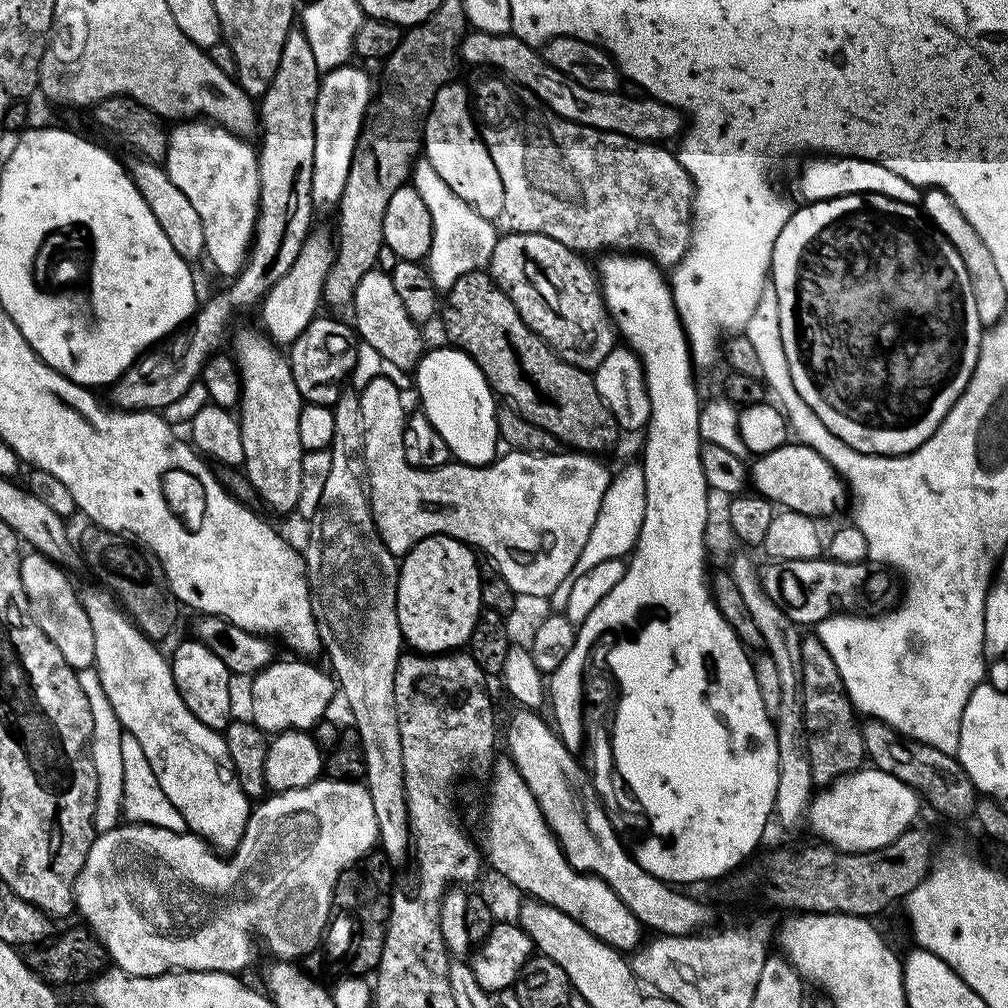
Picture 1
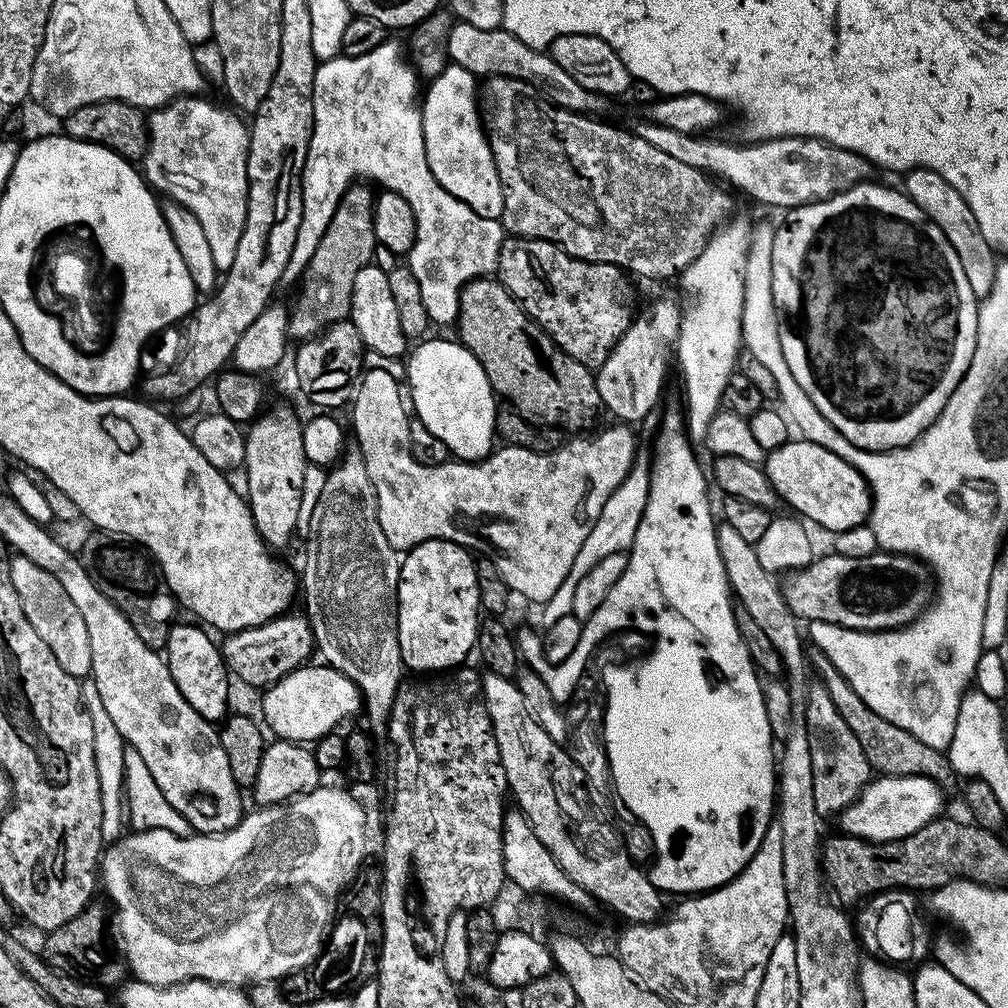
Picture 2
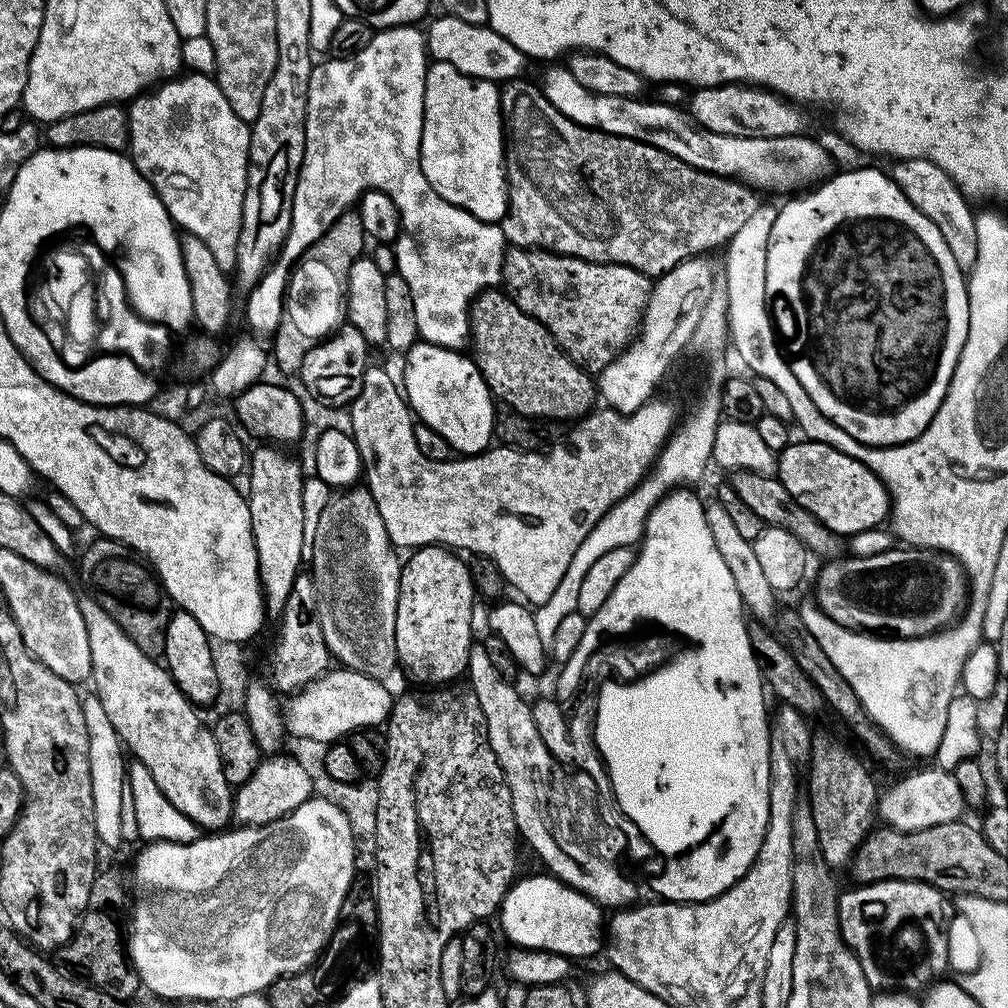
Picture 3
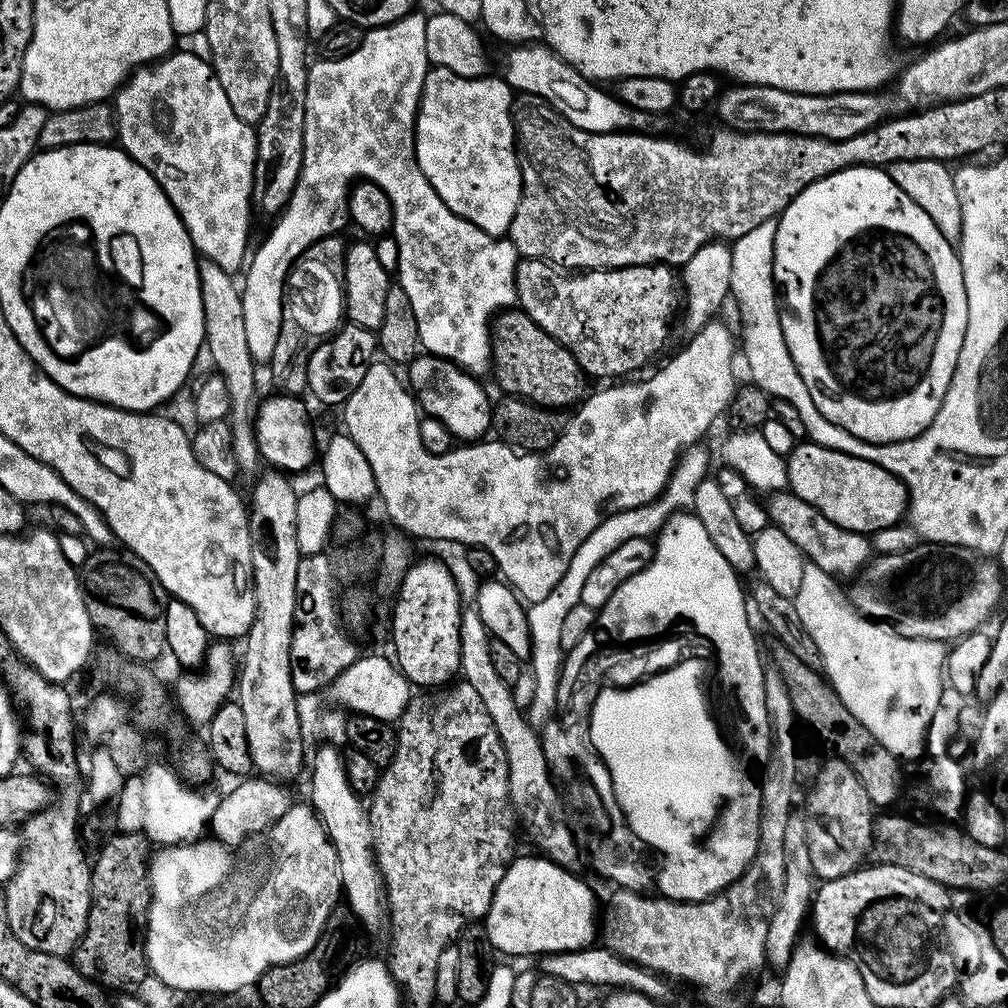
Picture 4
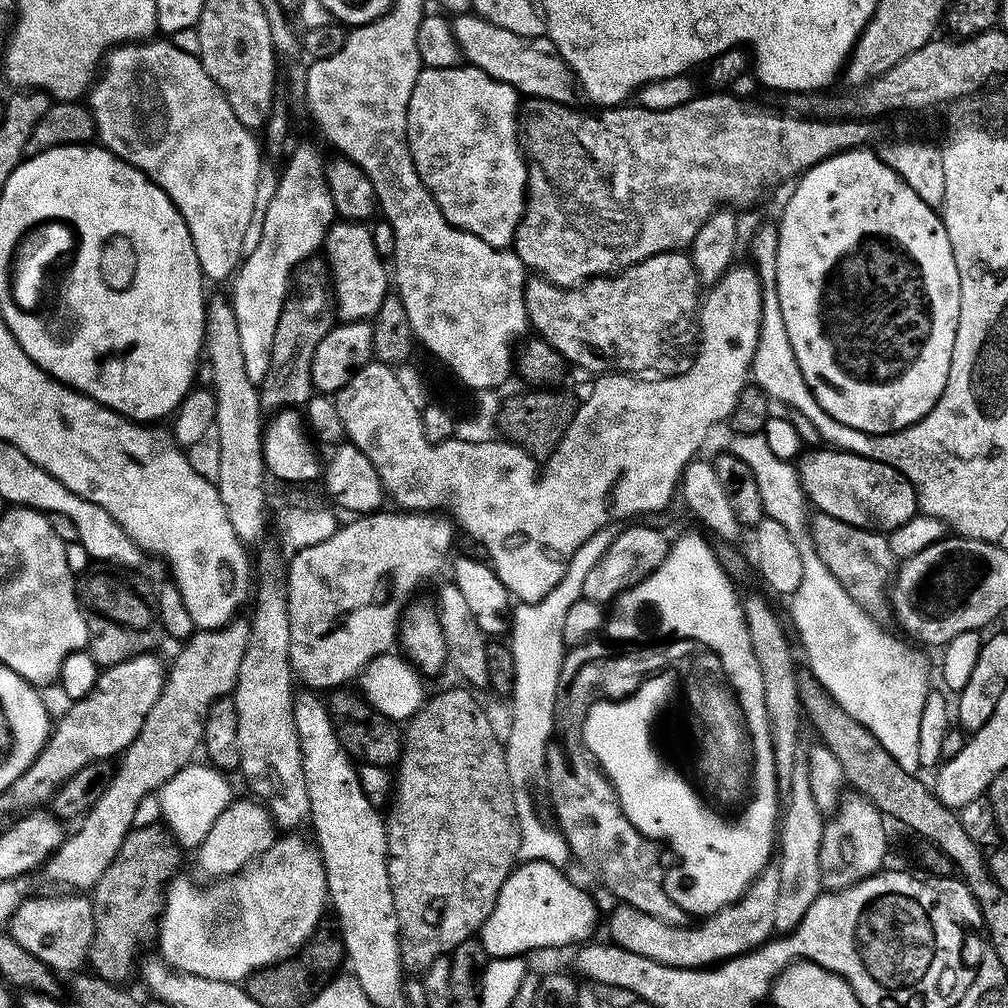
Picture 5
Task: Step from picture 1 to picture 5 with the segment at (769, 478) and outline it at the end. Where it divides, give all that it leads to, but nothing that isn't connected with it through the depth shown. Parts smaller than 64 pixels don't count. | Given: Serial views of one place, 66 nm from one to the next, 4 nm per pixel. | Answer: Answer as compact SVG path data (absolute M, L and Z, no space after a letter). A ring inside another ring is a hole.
M820 446L799 457L798 471L809 505L817 512L830 514L830 518L850 522L850 526L887 534L917 515L914 486L897 468L886 462L862 458L831 446Z

